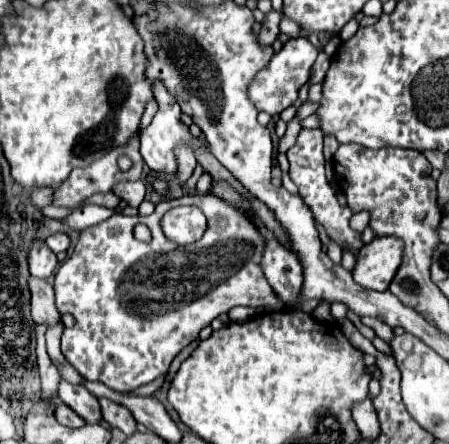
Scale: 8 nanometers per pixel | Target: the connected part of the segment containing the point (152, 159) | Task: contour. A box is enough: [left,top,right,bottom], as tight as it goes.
[140,80,200,174]

